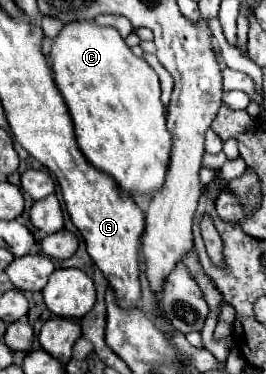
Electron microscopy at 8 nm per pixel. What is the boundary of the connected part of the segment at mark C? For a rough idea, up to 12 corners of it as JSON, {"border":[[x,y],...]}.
{"border":[[65,23],[55,85],[89,163],[165,181],[157,73],[115,27]]}

